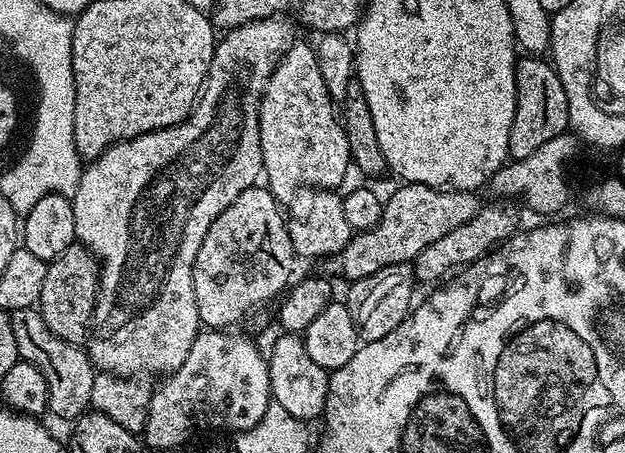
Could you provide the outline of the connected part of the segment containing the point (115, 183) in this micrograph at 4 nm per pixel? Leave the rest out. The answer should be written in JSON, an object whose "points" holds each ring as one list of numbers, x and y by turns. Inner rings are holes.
{"points":[[285,16,275,18,264,18,254,22,244,23,235,27,224,35,214,45,211,68,207,72,204,84,201,85,201,92,197,96,197,103,193,106,193,111,177,126,168,126,162,130,152,130,146,134,140,134,134,138,127,138,123,142,117,142,111,148,107,148,97,158,92,159,82,169,79,188,75,188,75,196,72,198,73,211,75,212,75,232,76,241,86,246,91,253,97,257,101,263,101,279,99,280,99,292,95,300,95,312,93,313,93,325,91,333,87,339,87,353,89,359,98,371,106,374,120,374,122,376,149,376,145,374,157,374,164,376,175,372,183,360,187,360,187,352,191,352,191,344,195,344,197,335,201,333,203,327,199,308,195,304,195,284,193,283,193,269,195,268,195,256,199,256,199,248,203,244,203,236,215,224,219,212,231,204,239,196,239,192,247,192,247,188,258,185,263,171,263,152,261,151,261,141,259,140,259,112,261,111,261,97,265,91,265,85,269,83,269,78,273,74,273,69,282,54,289,49,294,41,294,23]]}

